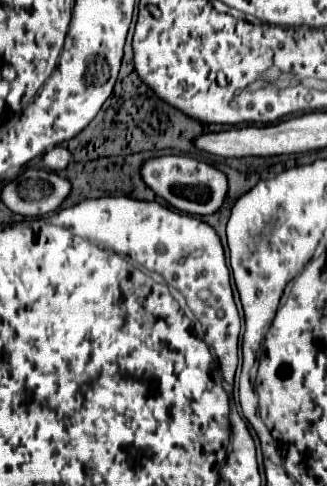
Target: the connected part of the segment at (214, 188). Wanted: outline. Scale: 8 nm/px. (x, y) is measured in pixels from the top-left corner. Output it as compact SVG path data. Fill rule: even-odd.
M165 155L143 161L141 179L147 183L147 187L155 191L155 195L163 197L171 207L193 215L215 213L221 207L227 193L227 177L221 171L203 161L183 155Z

